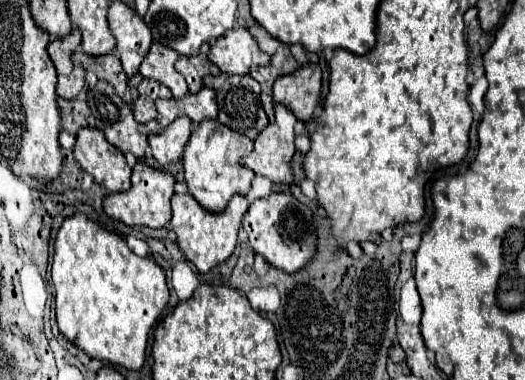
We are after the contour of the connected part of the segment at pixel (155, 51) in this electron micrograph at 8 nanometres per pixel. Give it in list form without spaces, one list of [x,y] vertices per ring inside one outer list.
[[[153,42],[147,56],[143,58],[141,66],[139,66],[139,72],[145,76],[145,78],[153,78],[161,84],[165,84],[173,98],[181,98],[185,96],[189,90],[187,90],[187,84],[185,84],[185,78],[175,70],[175,62],[177,62],[177,52],[173,52],[173,48],[167,48],[159,42]]]

